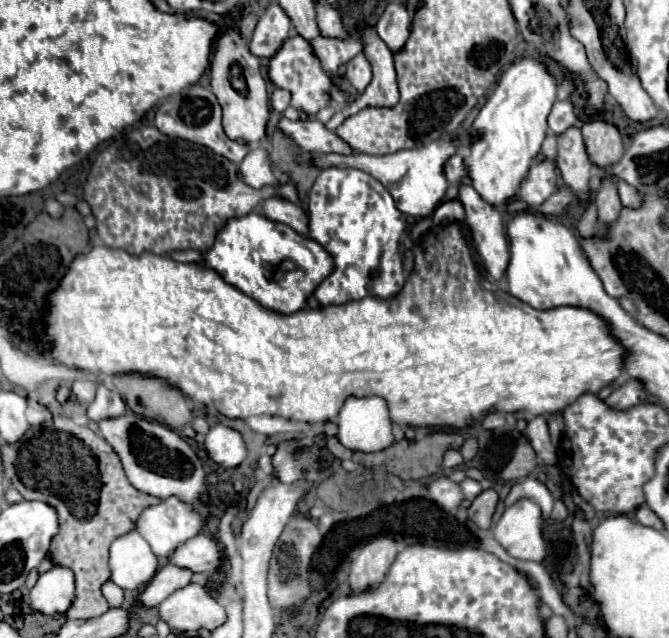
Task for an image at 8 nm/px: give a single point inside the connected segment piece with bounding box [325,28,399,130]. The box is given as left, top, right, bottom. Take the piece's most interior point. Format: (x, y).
(383, 92)

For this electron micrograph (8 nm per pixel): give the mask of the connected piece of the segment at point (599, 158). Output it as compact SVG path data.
M601 118L585 122L583 124L583 138L587 144L587 154L591 156L591 162L599 168L613 166L623 156L623 144L621 134L615 124L609 124Z

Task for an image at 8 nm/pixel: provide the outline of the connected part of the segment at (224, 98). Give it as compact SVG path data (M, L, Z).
M229 24L215 42L215 52L211 58L211 90L215 92L223 108L225 134L233 140L247 144L265 138L265 126L269 120L267 88L259 68L259 58L251 54L249 40L241 34L241 30L235 24Z

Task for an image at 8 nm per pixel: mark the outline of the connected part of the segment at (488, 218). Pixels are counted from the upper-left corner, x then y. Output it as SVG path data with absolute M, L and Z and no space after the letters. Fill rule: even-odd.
M469 184L459 186L459 202L465 208L465 222L471 228L473 242L485 262L487 272L493 278L501 278L503 268L507 268L507 238L503 232L501 214Z

